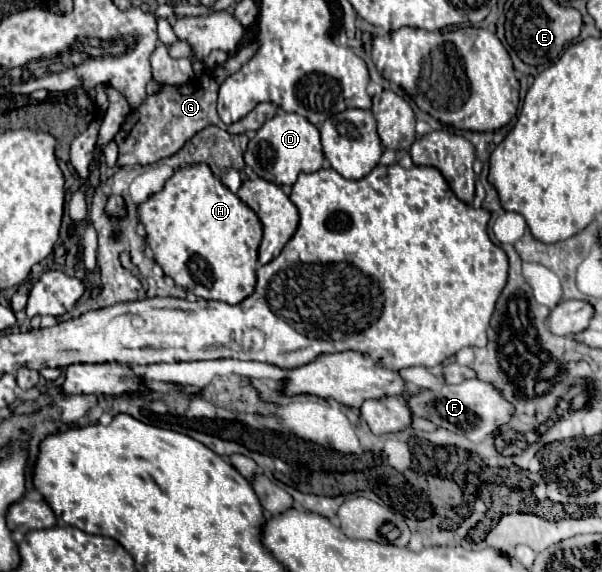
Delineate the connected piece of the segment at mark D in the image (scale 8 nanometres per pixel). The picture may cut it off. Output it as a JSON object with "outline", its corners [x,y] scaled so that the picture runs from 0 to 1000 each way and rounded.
{"outline":[[[463,196],[444,210],[414,245],[407,262],[407,287],[440,315],[450,315],[463,325],[487,322],[500,301],[527,301],[537,287],[537,259],[530,245],[530,227],[503,203],[483,196]]]}

